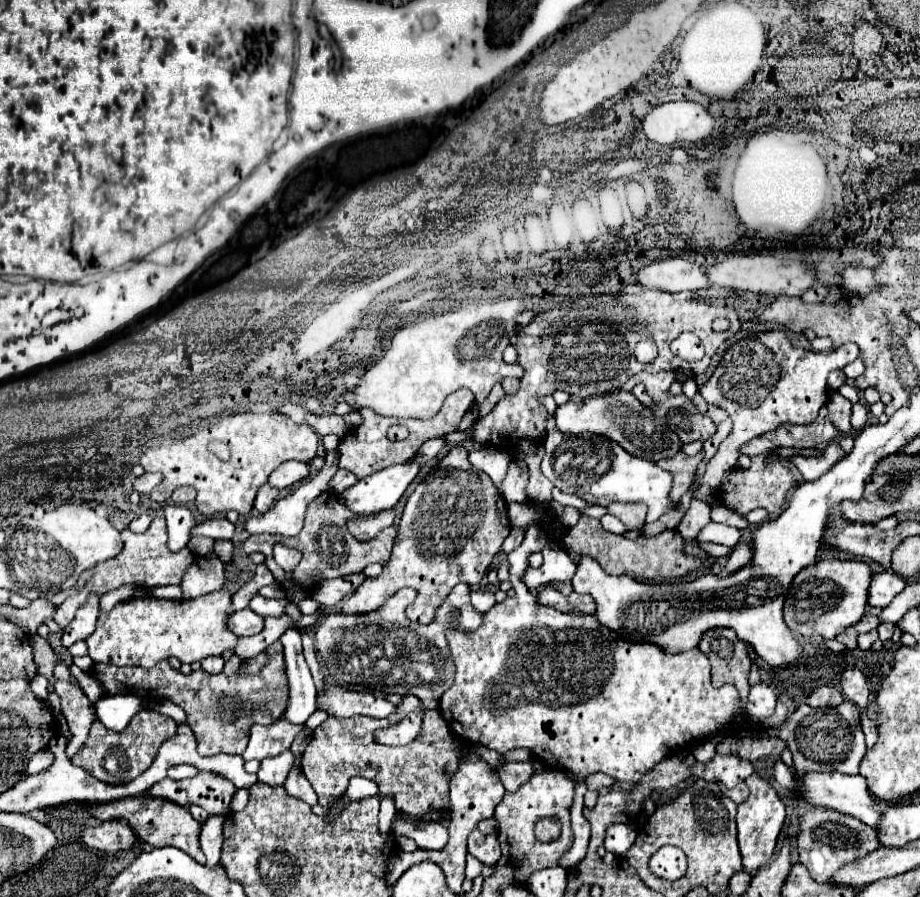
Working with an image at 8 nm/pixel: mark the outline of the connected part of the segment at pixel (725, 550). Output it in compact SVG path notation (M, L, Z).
M699 543L699 547L701 547L704 551L707 552L708 555L714 558L726 557L731 553L731 548L716 544L716 543Z

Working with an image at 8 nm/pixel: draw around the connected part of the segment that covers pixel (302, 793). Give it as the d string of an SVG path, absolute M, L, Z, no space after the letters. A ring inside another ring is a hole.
M293 769L289 775L287 775L287 781L285 781L285 789L289 795L309 803L309 805L317 805L317 793L313 791L311 783L307 781L307 777L303 775L301 769Z

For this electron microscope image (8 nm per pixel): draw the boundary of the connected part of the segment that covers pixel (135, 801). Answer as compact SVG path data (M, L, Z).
M127 797L115 803L105 803L105 805L87 805L87 811L91 815L95 815L101 821L107 819L125 819L135 833L139 835L141 841L153 845L153 847L177 847L181 851L185 851L187 855L191 855L195 861L205 863L205 855L199 847L199 831L201 831L201 823L193 819L193 815L189 813L187 807L181 807L173 801L161 801L159 797Z

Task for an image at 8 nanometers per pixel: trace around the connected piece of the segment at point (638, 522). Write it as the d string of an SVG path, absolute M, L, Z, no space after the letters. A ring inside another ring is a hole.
M613 503L607 507L607 511L621 519L627 529L641 529L647 513L645 505L641 503Z

